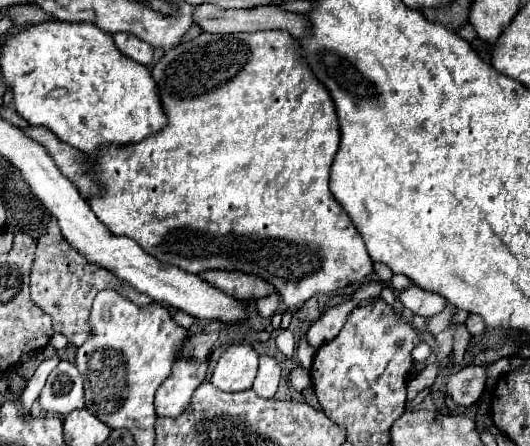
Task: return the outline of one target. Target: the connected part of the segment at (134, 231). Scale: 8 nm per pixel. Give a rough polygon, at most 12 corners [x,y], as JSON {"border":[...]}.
{"border":[[285,31],[151,73],[169,125],[87,155],[113,235],[287,307],[373,271],[331,93]]}

